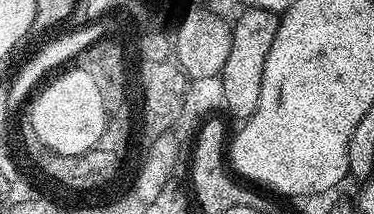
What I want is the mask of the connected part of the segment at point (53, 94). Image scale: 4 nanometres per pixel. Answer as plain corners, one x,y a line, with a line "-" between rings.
66,68
58,75
59,78
51,77
33,95
28,106
28,109
30,108
28,128
36,132
40,144
44,144
52,152
60,152
60,156
80,156
93,148
96,140
100,140
106,127
108,111
100,100
100,91
96,88
92,76
88,76
88,72

